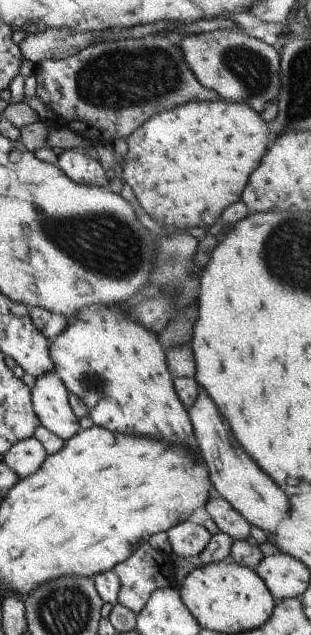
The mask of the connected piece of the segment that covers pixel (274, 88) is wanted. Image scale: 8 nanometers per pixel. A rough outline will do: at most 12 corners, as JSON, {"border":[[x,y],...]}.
{"border":[[239,29],[184,35],[196,81],[260,113],[279,91],[275,47]]}

